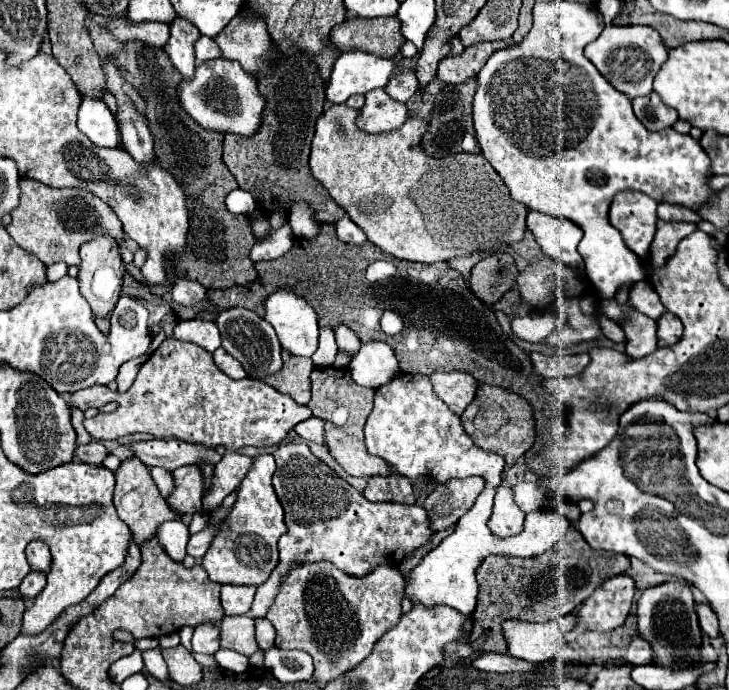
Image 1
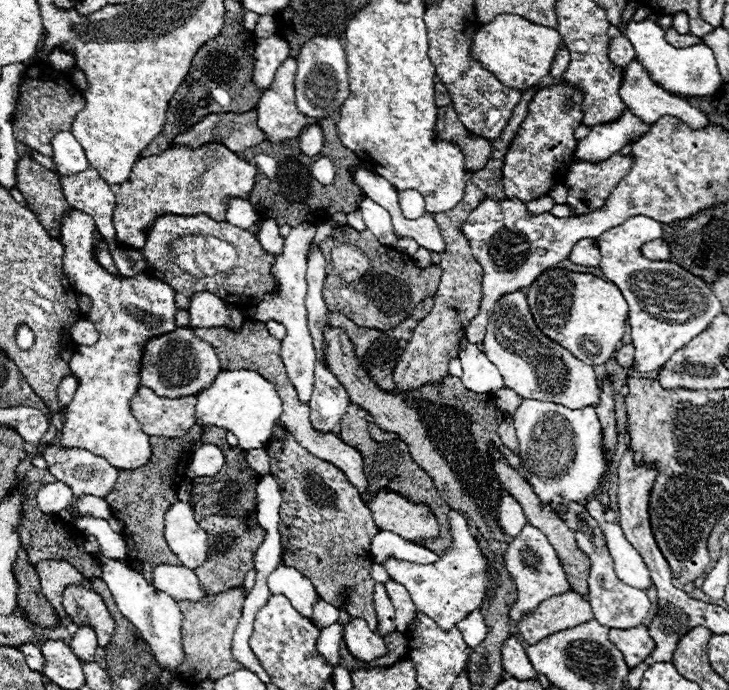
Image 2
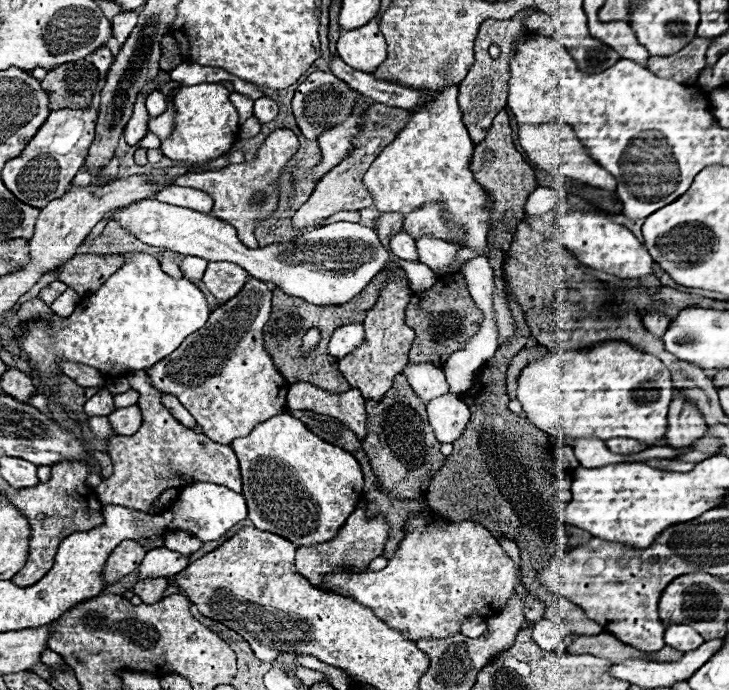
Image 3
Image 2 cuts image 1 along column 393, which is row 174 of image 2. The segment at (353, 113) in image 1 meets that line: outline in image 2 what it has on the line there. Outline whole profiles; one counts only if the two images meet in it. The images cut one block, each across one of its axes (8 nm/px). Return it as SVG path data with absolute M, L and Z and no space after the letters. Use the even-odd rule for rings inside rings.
M204 144L194 150L184 146L170 148L158 156L140 158L126 182L110 186L116 196L112 224L118 244L142 250L142 244L146 244L154 220L162 214L206 214L216 222L226 220L226 208L222 200L226 196L248 198L248 192L254 188L256 172L258 168L254 164L238 158L222 144Z

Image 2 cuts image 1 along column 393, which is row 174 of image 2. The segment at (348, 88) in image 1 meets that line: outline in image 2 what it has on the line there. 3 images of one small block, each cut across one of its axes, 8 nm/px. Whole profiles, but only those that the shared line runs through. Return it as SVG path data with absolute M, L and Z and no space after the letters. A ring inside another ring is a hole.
M58 132L52 140L52 148L54 148L52 160L60 176L70 176L88 170L86 154L78 140L72 136L72 132Z

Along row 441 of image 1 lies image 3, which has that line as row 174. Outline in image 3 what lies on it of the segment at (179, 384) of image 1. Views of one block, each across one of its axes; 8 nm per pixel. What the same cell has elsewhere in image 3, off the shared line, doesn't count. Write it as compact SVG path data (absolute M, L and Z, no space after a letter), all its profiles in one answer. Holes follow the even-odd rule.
M274 130L266 136L262 146L258 148L254 160L232 164L222 170L206 170L206 172L188 172L174 180L176 186L192 186L196 190L202 190L212 196L214 206L210 214L218 220L228 222L236 228L242 244L249 248L257 248L258 242L254 237L256 220L262 222L270 218L278 206L278 192L280 192L280 176L286 168L286 164L292 160L292 156L298 150L298 138L292 130Z

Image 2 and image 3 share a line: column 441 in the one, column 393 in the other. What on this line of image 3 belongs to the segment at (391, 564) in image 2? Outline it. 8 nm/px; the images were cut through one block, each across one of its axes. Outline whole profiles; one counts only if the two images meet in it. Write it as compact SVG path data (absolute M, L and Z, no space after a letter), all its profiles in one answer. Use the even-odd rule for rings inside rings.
M430 512L428 516L422 518L416 516L410 520L408 536L402 540L400 548L396 550L396 554L392 556L392 560L384 570L378 572L342 570L322 576L322 582L330 592L336 592L344 598L354 600L356 604L370 608L378 618L384 618L392 628L400 630L408 640L416 642L424 636L446 638L450 634L460 632L460 622L466 616L498 614L504 602L516 592L516 564L502 550L498 540L478 522L470 520L448 522L438 514Z

